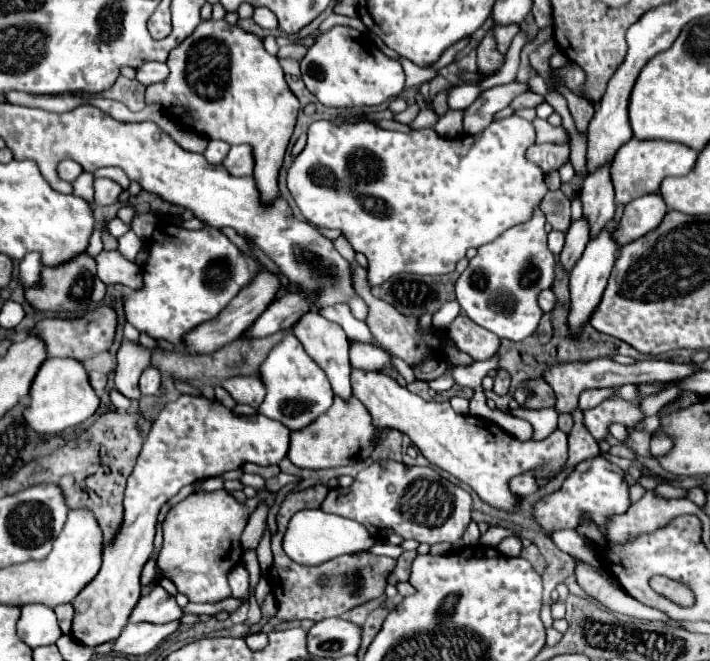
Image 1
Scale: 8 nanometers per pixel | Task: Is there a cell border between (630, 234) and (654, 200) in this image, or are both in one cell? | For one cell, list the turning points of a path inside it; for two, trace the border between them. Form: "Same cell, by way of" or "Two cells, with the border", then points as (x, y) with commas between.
Same cell, by way of (654, 211)

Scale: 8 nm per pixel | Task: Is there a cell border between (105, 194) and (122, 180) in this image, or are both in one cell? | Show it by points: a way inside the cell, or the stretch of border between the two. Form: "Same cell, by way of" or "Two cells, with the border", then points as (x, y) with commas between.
Two cells, with the border (95, 179), (112, 179), (112, 181), (115, 181), (116, 183), (118, 183), (118, 185), (120, 185), (120, 187), (123, 187), (124, 189)

